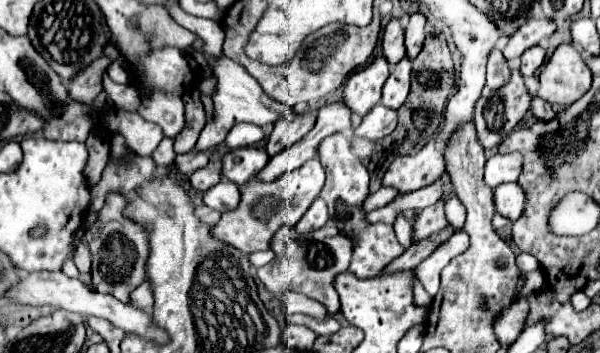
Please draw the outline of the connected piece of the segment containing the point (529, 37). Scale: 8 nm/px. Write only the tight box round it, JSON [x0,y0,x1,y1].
[504,18,556,60]

